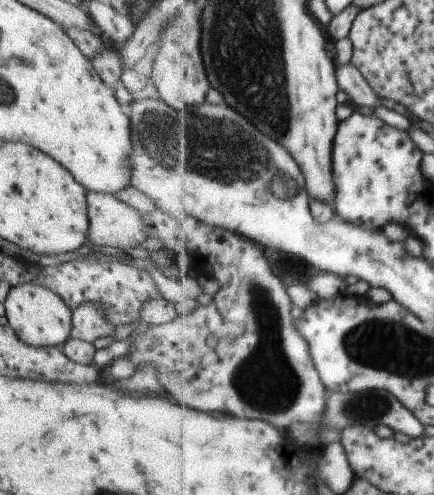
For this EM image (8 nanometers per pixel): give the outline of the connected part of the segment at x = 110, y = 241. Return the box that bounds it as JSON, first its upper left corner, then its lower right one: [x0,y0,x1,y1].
[86,191,148,250]

